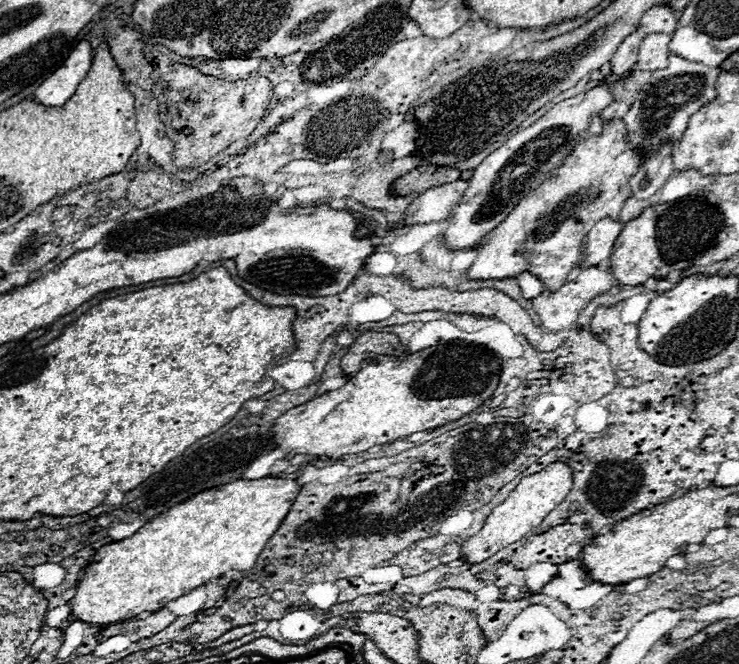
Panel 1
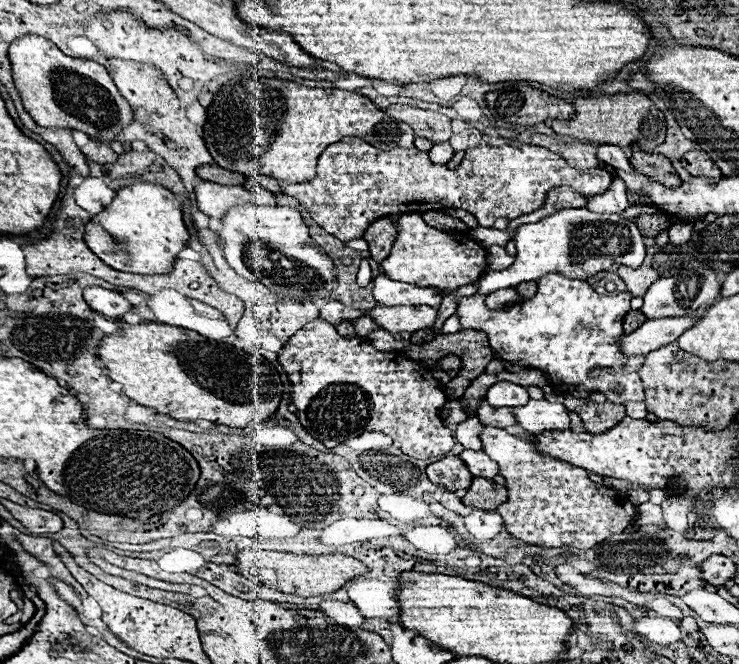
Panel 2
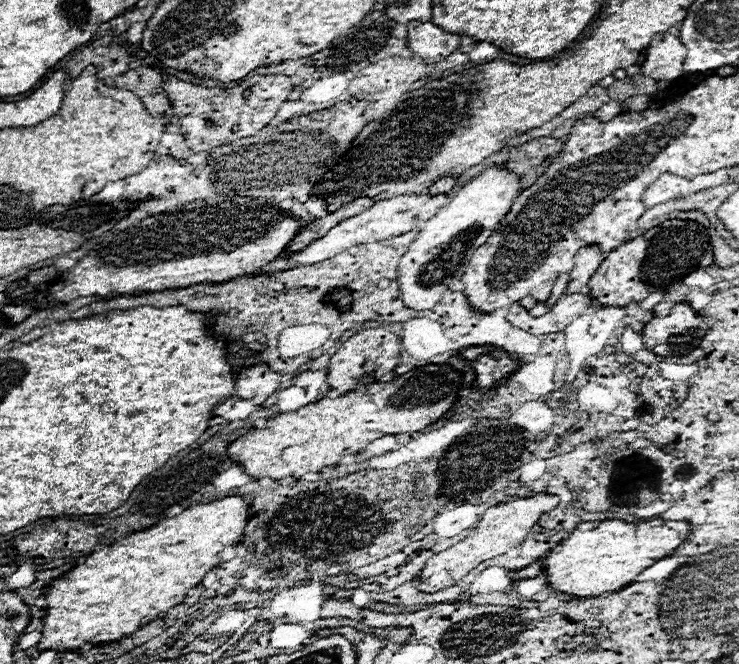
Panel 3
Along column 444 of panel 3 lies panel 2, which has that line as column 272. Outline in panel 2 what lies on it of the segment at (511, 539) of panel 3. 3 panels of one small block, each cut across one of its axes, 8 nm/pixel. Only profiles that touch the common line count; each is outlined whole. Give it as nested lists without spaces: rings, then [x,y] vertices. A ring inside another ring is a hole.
[[[260,548],[240,550],[236,554],[234,566],[238,574],[250,580],[262,582],[274,590],[296,594],[302,598],[332,594],[338,588],[342,588],[348,580],[368,572],[368,568],[362,562],[344,554],[292,554],[292,552],[276,552],[276,550],[260,550]]]

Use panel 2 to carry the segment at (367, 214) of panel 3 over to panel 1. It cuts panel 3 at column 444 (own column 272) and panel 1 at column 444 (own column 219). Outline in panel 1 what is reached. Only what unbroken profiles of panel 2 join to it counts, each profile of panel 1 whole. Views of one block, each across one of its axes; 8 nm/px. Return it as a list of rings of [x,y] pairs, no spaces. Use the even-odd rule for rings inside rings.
[[[456,180],[450,184],[434,186],[412,200],[410,208],[402,216],[402,224],[428,224],[444,220],[452,214],[452,208],[462,200],[468,188],[466,180]]]

